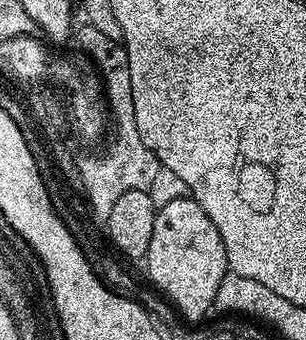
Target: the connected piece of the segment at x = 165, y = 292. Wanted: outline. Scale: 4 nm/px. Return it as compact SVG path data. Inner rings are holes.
M190 196L165 201L156 208L153 236L149 239L145 264L147 264L147 277L152 281L150 284L171 303L175 313L187 323L199 321L207 312L212 312L217 299L217 287L221 287L221 279L229 272L225 243L221 243L221 235L217 235L213 219L209 219L209 215L205 215L205 211L201 211L201 207L191 200Z

